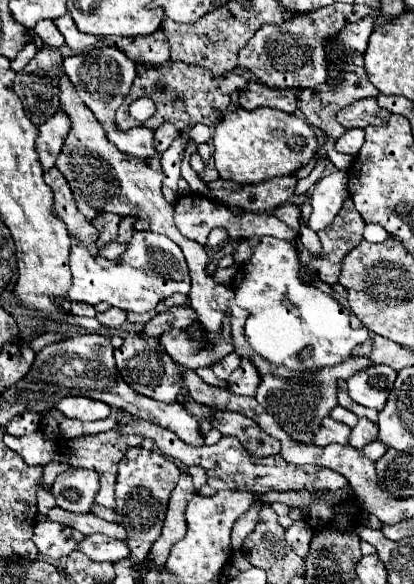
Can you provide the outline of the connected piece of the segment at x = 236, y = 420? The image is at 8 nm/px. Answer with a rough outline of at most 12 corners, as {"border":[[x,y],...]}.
{"border":[[216,412],[212,426],[254,456],[274,456],[280,442],[252,418]]}

